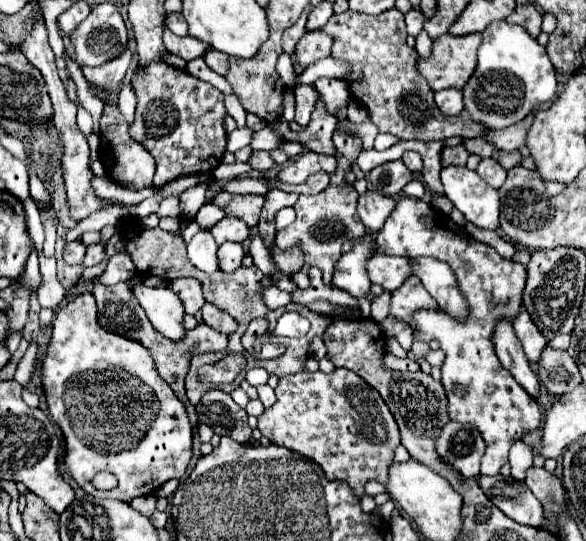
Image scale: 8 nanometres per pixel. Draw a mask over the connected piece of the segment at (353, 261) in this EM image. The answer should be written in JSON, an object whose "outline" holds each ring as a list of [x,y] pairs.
{"outline":[[[365,234],[363,238],[357,238],[355,248],[349,254],[343,254],[337,262],[335,274],[333,274],[333,286],[339,290],[345,290],[353,298],[359,300],[364,318],[371,318],[371,302],[367,298],[367,292],[371,288],[367,272],[365,272],[365,260],[369,258],[371,252],[371,234]]]}

